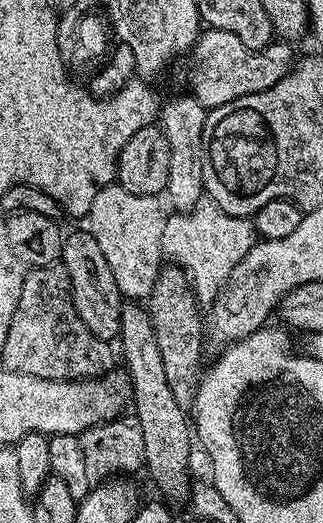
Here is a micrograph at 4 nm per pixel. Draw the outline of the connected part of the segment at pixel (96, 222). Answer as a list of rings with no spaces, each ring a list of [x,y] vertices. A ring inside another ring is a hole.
[[[118,182],[105,186],[93,198],[85,217],[85,228],[97,238],[97,246],[101,246],[101,254],[105,254],[105,262],[109,262],[109,270],[113,270],[113,282],[117,282],[117,290],[131,302],[143,302],[150,297],[159,277],[161,261],[164,259],[163,226],[165,223],[164,205],[154,196],[145,194],[129,194]]]

